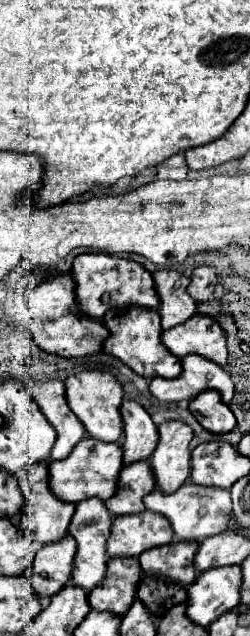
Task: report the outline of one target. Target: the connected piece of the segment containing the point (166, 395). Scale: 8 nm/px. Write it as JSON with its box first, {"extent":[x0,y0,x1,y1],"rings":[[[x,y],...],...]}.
{"extent":[150,354,232,404],"rings":[[[190,354],[182,358],[182,374],[178,378],[152,378],[150,392],[162,402],[192,400],[204,390],[218,390],[222,400],[228,404],[232,400],[232,378],[230,374],[212,360]]]}

